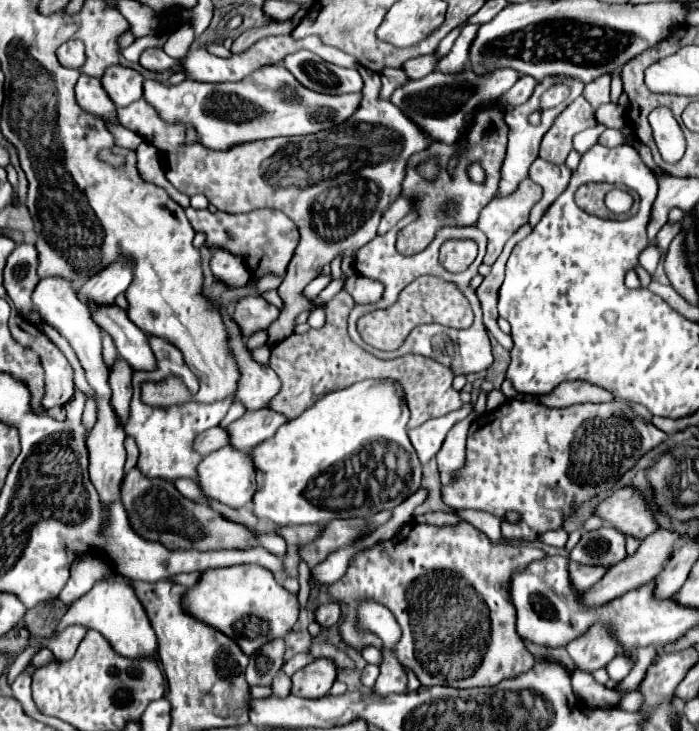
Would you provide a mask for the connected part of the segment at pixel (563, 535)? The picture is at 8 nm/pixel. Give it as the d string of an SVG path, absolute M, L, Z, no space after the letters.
M558 529L558 531L550 531L550 533L544 533L542 535L542 543L546 545L552 545L552 547L558 547L562 549L568 541L568 533L564 529Z

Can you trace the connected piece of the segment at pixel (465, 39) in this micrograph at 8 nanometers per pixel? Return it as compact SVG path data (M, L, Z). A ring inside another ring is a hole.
M466 25L460 33L460 37L454 41L450 53L438 63L438 69L442 71L462 71L462 67L468 63L470 45L478 33L480 25Z

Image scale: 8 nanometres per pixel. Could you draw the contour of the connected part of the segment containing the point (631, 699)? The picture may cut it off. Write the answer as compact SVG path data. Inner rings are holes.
M632 691L632 693L628 693L626 695L626 699L622 699L620 703L618 703L618 707L622 709L626 709L626 711L638 711L638 707L642 705L642 695L638 695L636 691Z

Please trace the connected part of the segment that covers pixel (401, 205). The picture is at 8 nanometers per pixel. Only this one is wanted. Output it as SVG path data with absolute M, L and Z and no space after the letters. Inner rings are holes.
M398 197L390 209L384 213L382 221L380 221L380 227L378 227L378 235L384 235L386 231L390 231L390 227L394 227L406 213L410 213L410 203L402 197Z

